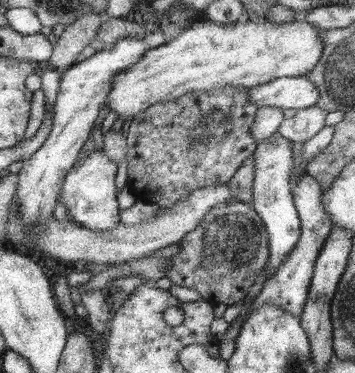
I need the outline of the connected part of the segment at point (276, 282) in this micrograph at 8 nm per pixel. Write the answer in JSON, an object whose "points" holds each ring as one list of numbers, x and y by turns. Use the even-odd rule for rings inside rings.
{"points":[[305,173,302,177,298,178,296,183,293,183,292,195,298,217,301,221,299,242,295,244,295,248,291,251,287,260,275,270,273,276,269,276,264,282,263,288,250,305,246,317,266,303,276,303,281,309,289,311,294,315,300,315,305,302,308,301,308,289,315,261,334,225,333,219,329,218,329,214,323,208,323,191,317,179]]}

